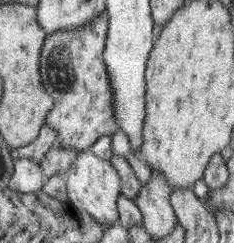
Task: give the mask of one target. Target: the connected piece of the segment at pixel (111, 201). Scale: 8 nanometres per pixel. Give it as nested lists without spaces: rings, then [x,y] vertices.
[[[83,150],[69,163],[69,168],[64,176],[66,178],[68,202],[71,205],[77,210],[85,210],[101,225],[111,226],[115,224],[115,220],[119,218],[117,199],[122,196],[121,178],[117,169],[108,159],[99,158],[90,150]]]

